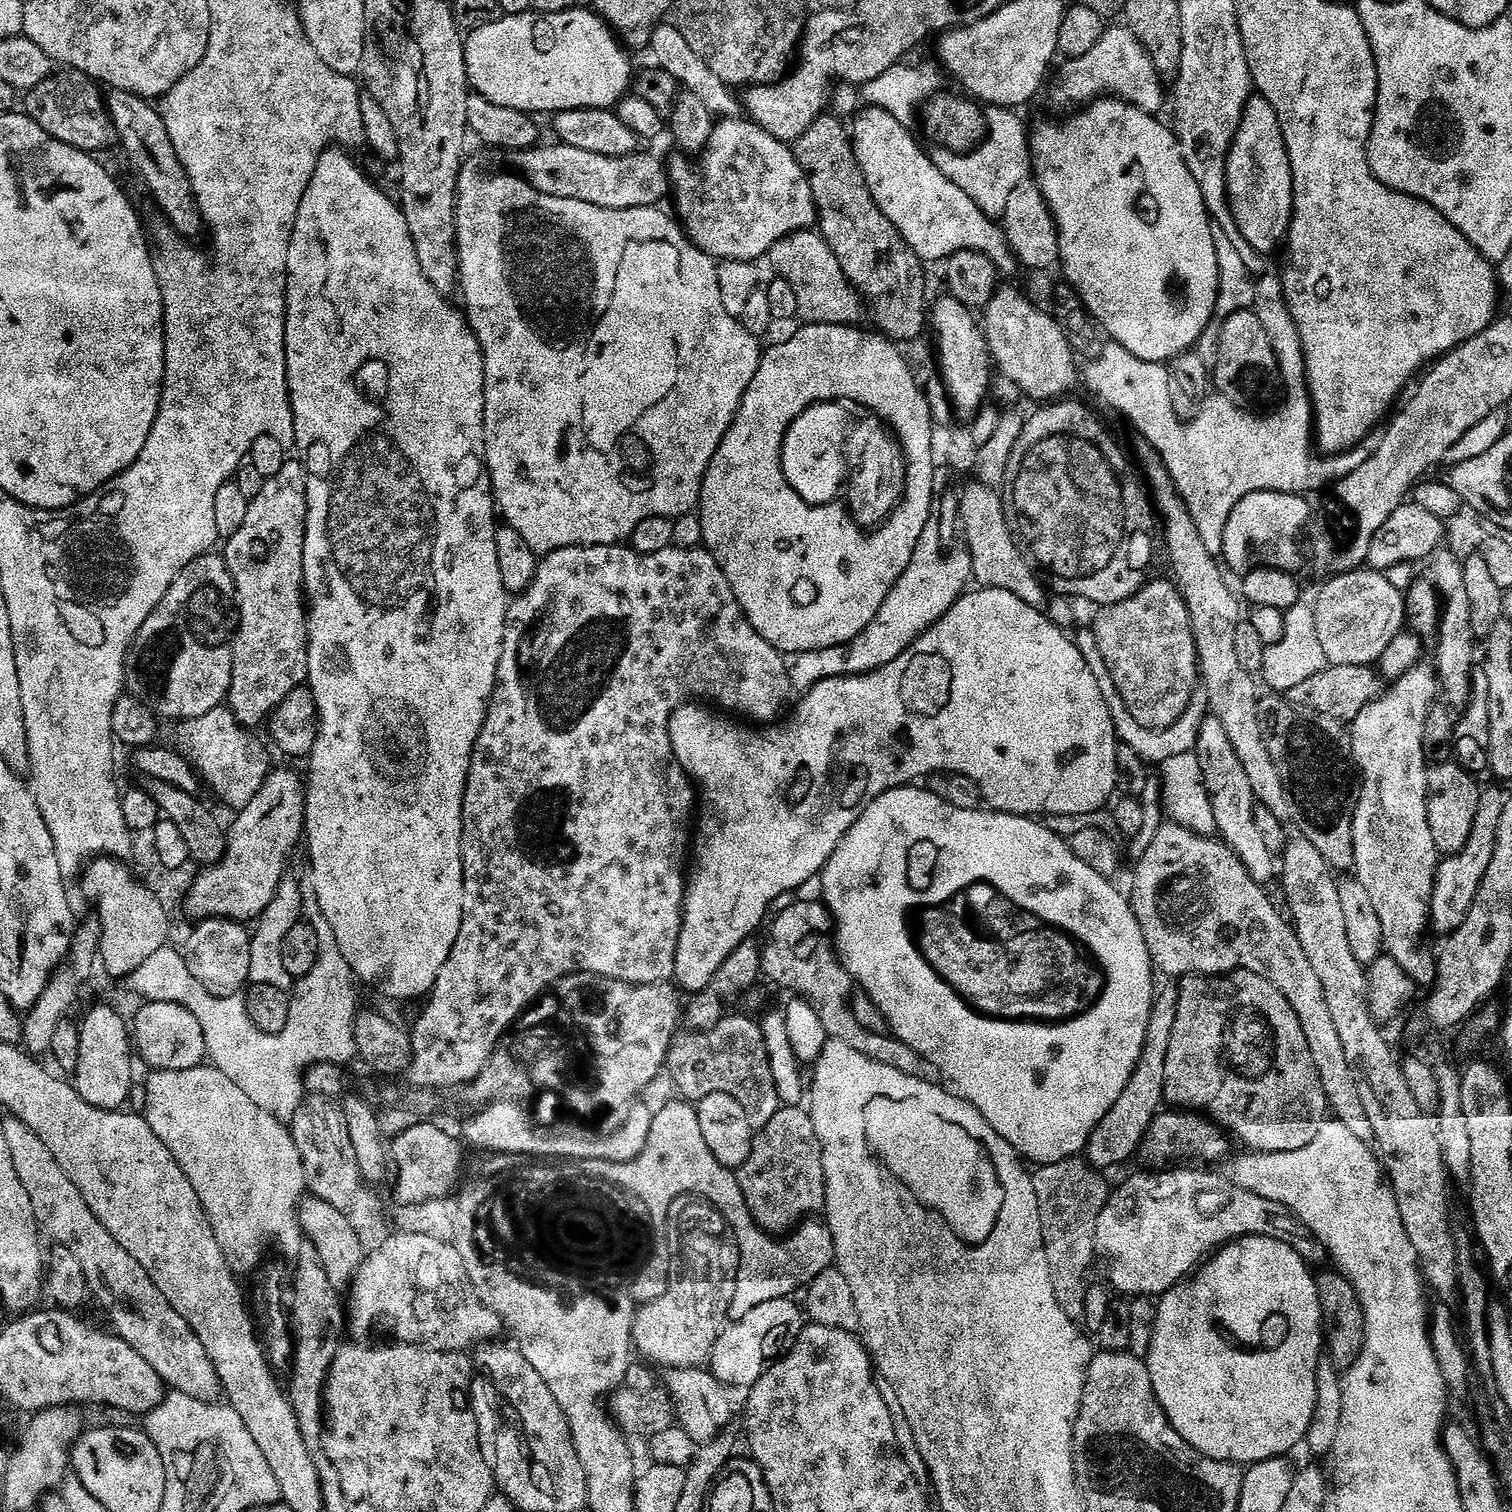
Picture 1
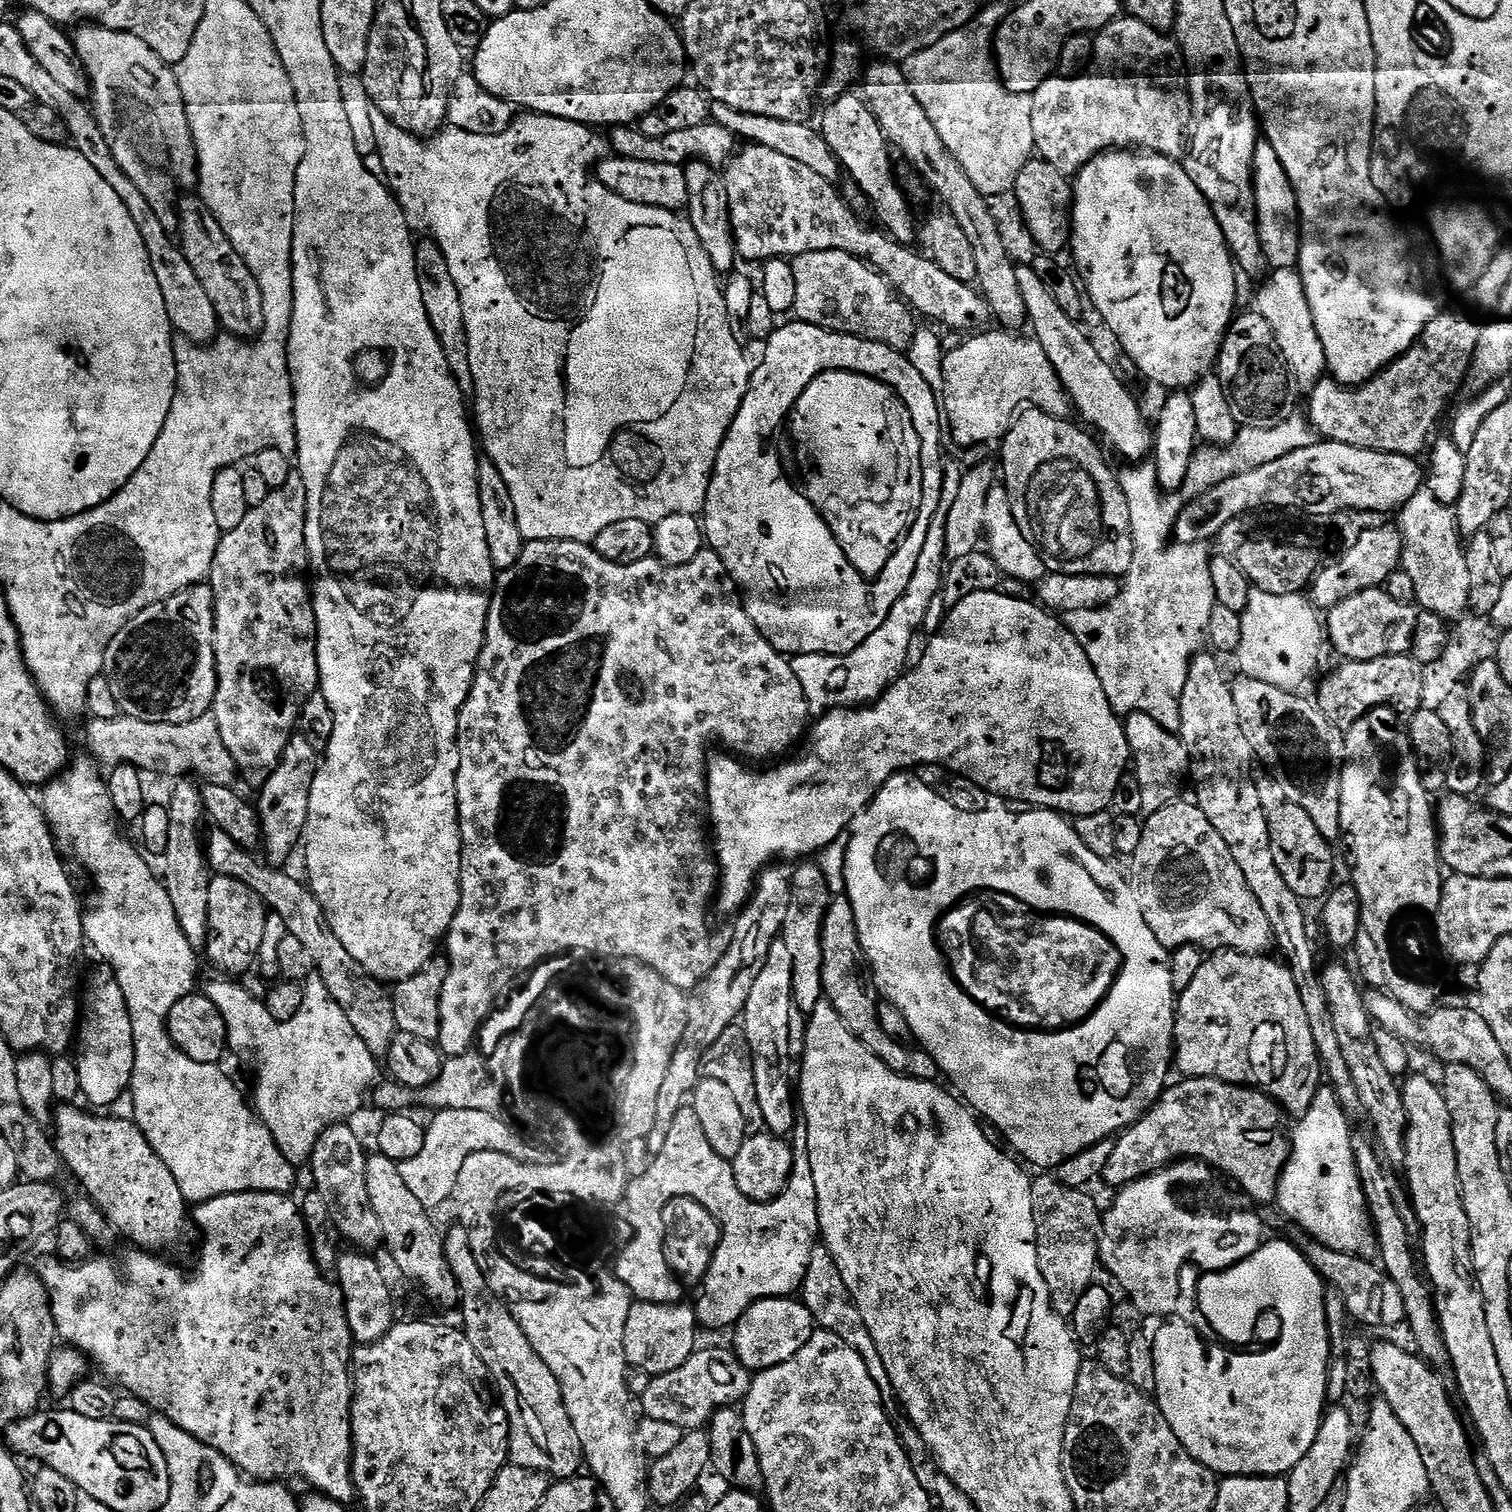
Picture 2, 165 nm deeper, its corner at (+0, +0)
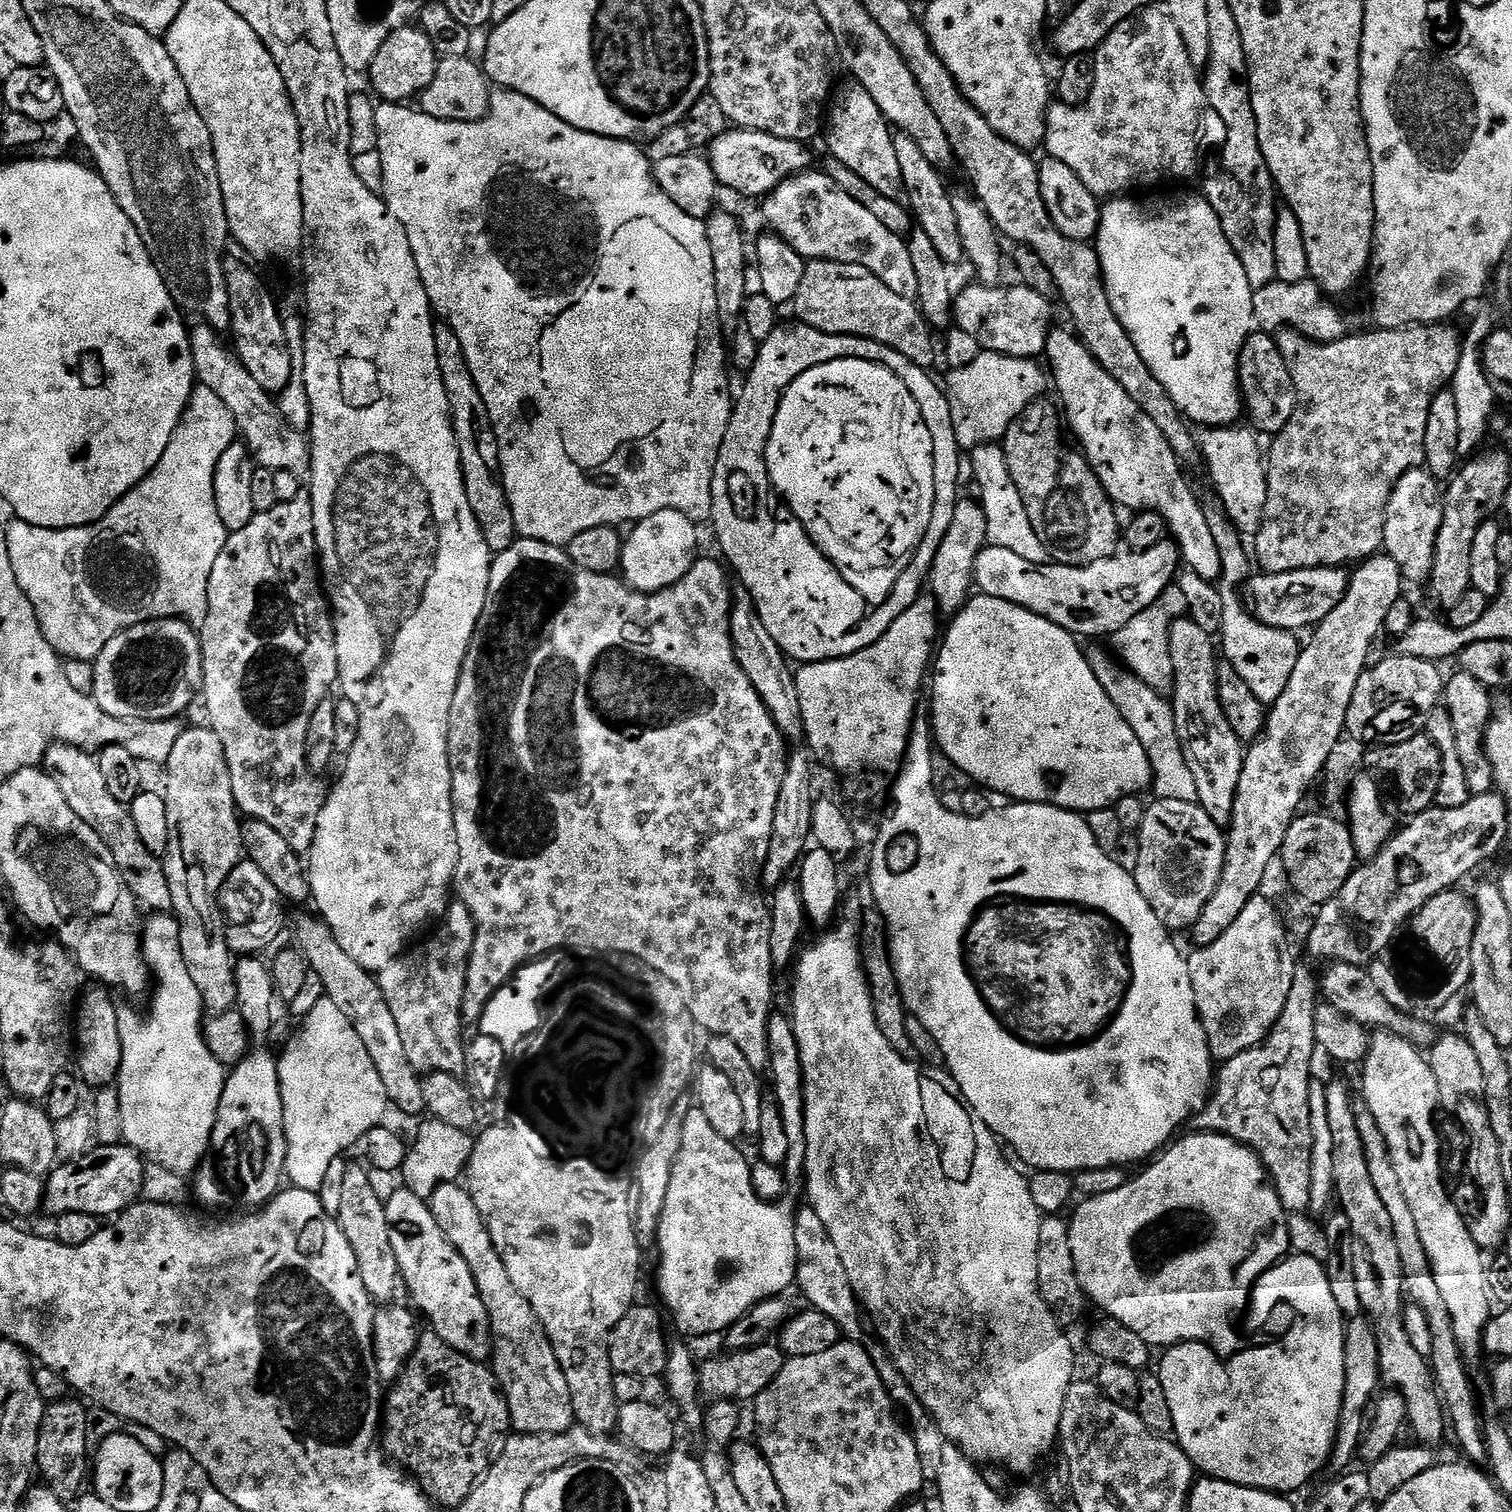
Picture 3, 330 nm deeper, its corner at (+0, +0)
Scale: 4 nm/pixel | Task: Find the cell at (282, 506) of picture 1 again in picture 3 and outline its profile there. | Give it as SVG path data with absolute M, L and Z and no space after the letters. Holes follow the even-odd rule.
M301 490L298 498L285 504L276 504L274 510L258 512L250 523L242 526L242 530L231 533L222 546L222 554L218 554L218 562L214 562L214 570L210 570L210 586L208 587L208 613L199 625L200 649L204 663L204 682L202 685L202 700L208 711L207 723L218 734L222 742L222 750L226 754L226 762L230 766L230 782L234 786L236 807L245 817L266 822L290 845L290 850L307 854L312 850L314 834L318 826L318 814L322 814L324 799L329 789L319 780L317 773L308 765L308 751L306 750L306 734L310 730L310 714L318 710L322 701L329 699L331 688L337 687L340 678L338 666L338 650L336 649L336 626L330 611L330 605L322 587L322 573L318 563L316 550L316 531L314 530L314 510L312 509L311 491Z

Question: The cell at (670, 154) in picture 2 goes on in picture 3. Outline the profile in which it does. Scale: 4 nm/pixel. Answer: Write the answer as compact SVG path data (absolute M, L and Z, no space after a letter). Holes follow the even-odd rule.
M736 128L722 133L714 142L707 145L706 158L712 164L717 185L733 188L740 196L757 196L763 198L774 191L783 180L789 180L800 172L807 172L813 167L812 156L808 153L809 145L798 140L774 138L774 134L752 132L748 128Z

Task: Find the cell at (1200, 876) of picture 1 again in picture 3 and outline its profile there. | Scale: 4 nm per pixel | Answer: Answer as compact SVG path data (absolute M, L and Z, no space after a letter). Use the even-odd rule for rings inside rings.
M1156 800L1145 807L1144 821L1138 835L1141 850L1134 875L1142 898L1146 898L1146 902L1150 902L1150 910L1154 910L1154 914L1158 914L1158 918L1164 923L1165 928L1169 930L1191 929L1193 922L1202 914L1206 902L1210 902L1210 898L1222 878L1226 836L1221 825L1214 823L1211 814L1199 804Z

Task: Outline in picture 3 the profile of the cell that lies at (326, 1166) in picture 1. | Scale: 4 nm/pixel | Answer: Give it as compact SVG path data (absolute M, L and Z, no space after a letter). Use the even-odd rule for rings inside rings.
M363 1163L348 1164L345 1178L343 1179L342 1206L339 1214L340 1229L346 1234L346 1242L350 1242L350 1250L354 1250L354 1258L358 1258L358 1274L362 1274L362 1286L366 1286L369 1296L377 1305L384 1306L396 1296L396 1287L401 1287L400 1267L398 1258L394 1258L394 1246L390 1246L390 1226L386 1222L384 1201L380 1200L374 1189L370 1186L368 1177L369 1169Z

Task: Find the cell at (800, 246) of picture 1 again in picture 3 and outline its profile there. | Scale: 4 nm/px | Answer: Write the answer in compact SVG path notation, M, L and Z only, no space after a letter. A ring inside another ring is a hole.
M810 260L805 263L802 286L794 301L795 319L831 336L857 336L885 344L902 354L914 366L932 370L938 358L938 344L932 341L933 329L913 301L902 298L870 270L857 264L833 260Z

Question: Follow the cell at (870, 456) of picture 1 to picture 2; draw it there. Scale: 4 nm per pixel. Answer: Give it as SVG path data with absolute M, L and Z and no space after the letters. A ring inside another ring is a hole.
M823 372L818 378L814 378L814 382L810 382L808 389L794 401L790 426L796 433L794 439L799 441L800 462L806 469L809 491L812 492L813 501L825 513L825 519L835 529L836 535L840 537L846 558L866 578L879 576L880 572L890 562L893 543L904 533L907 522L911 519L915 506L920 500L920 473L919 460L916 460L916 433L912 431L912 425L909 423L904 408L900 407L900 404L890 394L890 390L886 390L886 386L874 378L863 376L857 372Z

